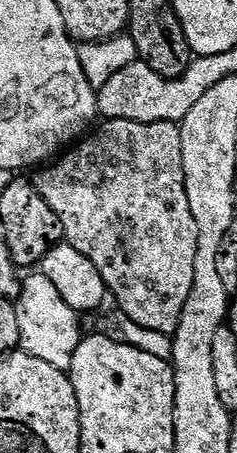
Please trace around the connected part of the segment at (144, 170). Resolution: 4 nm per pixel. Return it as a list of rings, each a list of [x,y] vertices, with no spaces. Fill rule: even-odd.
[[[113,119],[102,125],[100,131],[92,130],[50,165],[36,170],[33,175],[35,188],[45,197],[49,209],[57,213],[65,242],[97,265],[97,273],[101,273],[110,298],[119,302],[126,318],[145,329],[153,329],[153,333],[174,336],[185,301],[189,301],[193,289],[199,236],[197,221],[193,221],[193,209],[189,209],[189,197],[185,193],[180,124]]]

